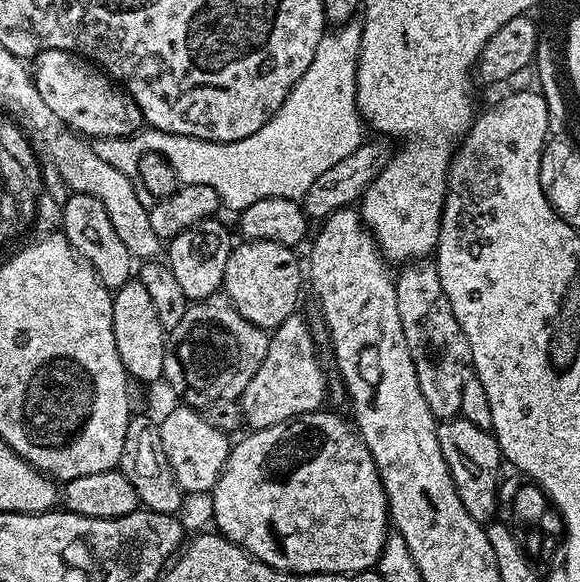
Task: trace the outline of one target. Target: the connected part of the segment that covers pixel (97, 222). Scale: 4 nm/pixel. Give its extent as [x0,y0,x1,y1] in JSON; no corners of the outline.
[62,192,134,290]

